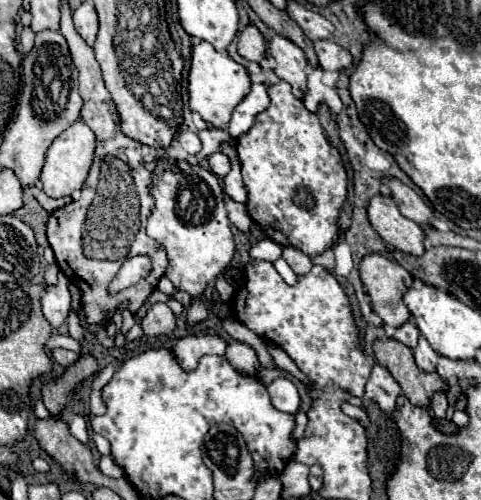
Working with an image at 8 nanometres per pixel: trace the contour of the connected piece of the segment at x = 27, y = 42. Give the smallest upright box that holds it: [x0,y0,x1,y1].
[20,27,34,55]

